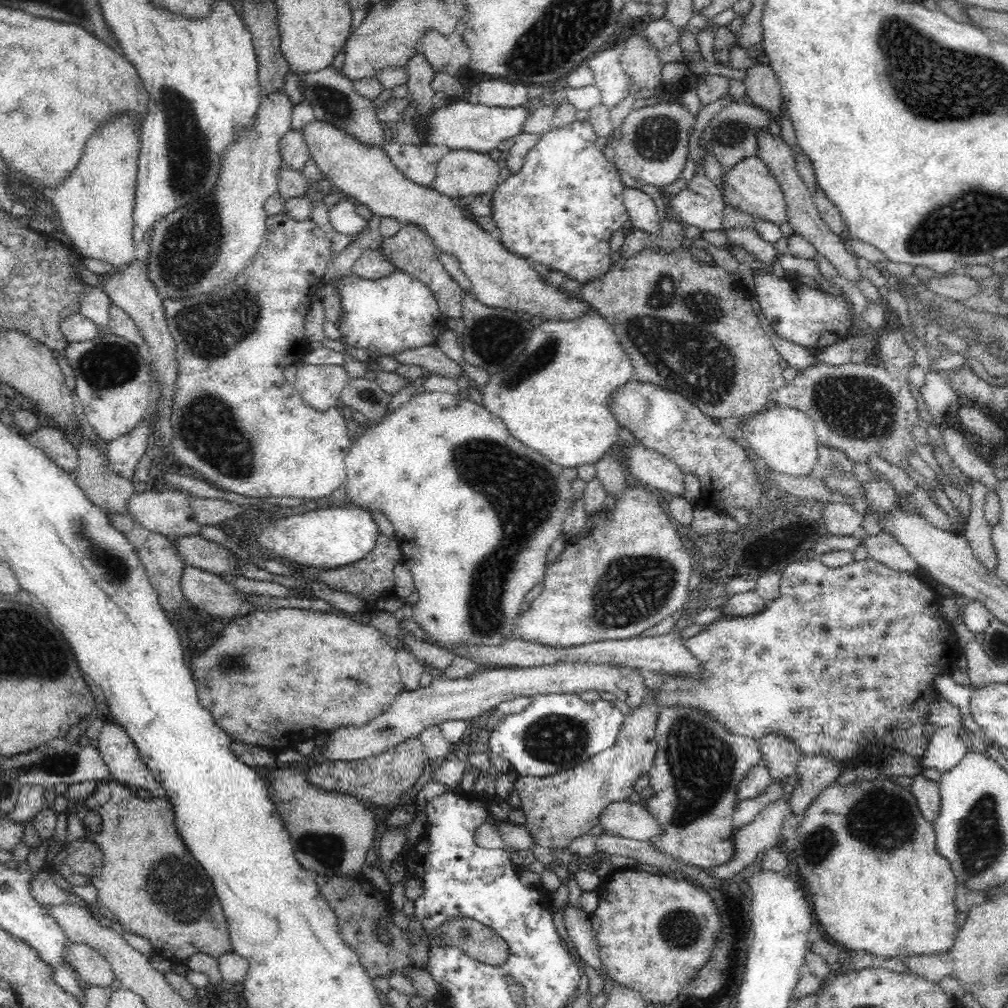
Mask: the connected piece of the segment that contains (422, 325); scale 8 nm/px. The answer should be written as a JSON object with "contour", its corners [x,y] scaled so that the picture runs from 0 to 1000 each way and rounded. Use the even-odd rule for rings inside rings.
{"contour":[[[397,268],[375,278],[365,278],[351,271],[344,272],[335,280],[334,288],[337,293],[337,303],[339,303],[337,321],[334,322],[338,331],[337,338],[346,344],[367,349],[364,352],[365,355],[368,355],[368,351],[373,351],[373,354],[390,354],[404,347],[433,342],[435,332],[442,325],[441,315],[435,309],[429,289],[419,279]]]}

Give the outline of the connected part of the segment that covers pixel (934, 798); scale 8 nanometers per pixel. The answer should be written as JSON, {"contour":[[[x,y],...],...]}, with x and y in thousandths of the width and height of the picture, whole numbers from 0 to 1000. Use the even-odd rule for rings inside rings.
{"contour":[[[909,769],[900,781],[909,793],[913,809],[923,817],[929,813],[933,806],[933,787],[931,778],[916,769]]]}

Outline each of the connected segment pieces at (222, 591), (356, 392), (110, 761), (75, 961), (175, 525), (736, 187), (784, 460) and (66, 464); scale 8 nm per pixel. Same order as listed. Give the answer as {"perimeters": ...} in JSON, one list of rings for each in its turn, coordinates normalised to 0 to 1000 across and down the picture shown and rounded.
{"perimeters":[[[[184,561],[178,572],[183,595],[195,605],[221,613],[251,607],[244,597],[240,598],[234,583],[222,578],[216,570]]],[[[353,376],[344,378],[337,397],[340,404],[353,406],[367,422],[374,422],[389,411],[384,408],[389,394],[373,378]]],[[[104,718],[98,727],[98,745],[108,768],[125,780],[151,787],[159,780],[129,729],[115,719]]],[[[71,936],[65,942],[65,949],[85,976],[109,981],[115,971],[110,956],[83,937]]],[[[148,485],[142,489],[133,489],[128,496],[128,510],[145,523],[150,529],[159,530],[170,536],[187,532],[200,533],[198,521],[191,510],[189,496],[191,493],[185,486],[165,487],[157,492],[150,492]]],[[[754,156],[738,157],[736,161],[730,163],[728,167],[719,172],[717,184],[720,188],[718,195],[721,202],[732,205],[750,218],[762,219],[772,224],[781,220],[780,195],[770,176]]],[[[781,404],[766,405],[745,414],[734,426],[734,431],[746,447],[754,453],[754,457],[763,463],[764,467],[778,470],[783,474],[802,474],[811,471],[813,454],[813,439],[808,419],[804,414]]],[[[39,425],[26,434],[27,438],[50,454],[63,467],[73,468],[76,464],[76,441],[65,432],[53,425]]]]}

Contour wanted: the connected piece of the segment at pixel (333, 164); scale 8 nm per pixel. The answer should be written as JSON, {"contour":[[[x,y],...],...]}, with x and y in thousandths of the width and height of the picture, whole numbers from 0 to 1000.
{"contour":[[[312,119],[306,125],[303,125],[299,132],[302,134],[306,149],[310,159],[315,164],[316,170],[321,175],[328,177],[330,183],[340,192],[347,192],[351,195],[350,199],[361,202],[367,206],[369,214],[385,214],[393,216],[399,222],[412,222],[423,232],[432,238],[432,243],[440,251],[449,252],[456,261],[456,266],[468,281],[471,288],[472,298],[482,305],[491,307],[509,308],[512,310],[524,310],[527,313],[535,313],[540,318],[548,315],[573,315],[575,312],[583,310],[586,304],[575,297],[560,296],[560,292],[554,292],[554,285],[548,281],[538,281],[536,274],[521,255],[515,255],[506,250],[498,240],[489,237],[478,225],[472,220],[460,215],[456,205],[448,201],[444,194],[435,192],[426,186],[417,185],[403,177],[383,154],[382,149],[373,146],[363,146],[357,143],[349,134],[344,134],[336,127],[329,125],[321,120]]]}

